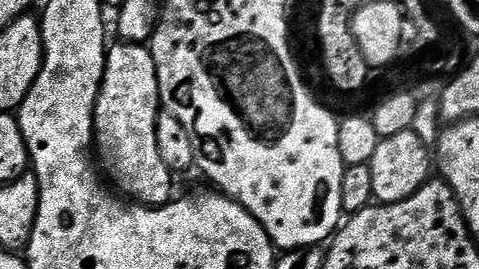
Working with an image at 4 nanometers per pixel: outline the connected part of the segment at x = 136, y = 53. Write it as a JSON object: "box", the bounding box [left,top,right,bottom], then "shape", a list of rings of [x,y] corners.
{"box":[92,40,174,208],"shape":[[[123,40],[117,43],[117,46],[115,43],[108,47],[104,79],[98,92],[96,110],[92,113],[94,150],[98,158],[100,153],[109,176],[116,181],[115,189],[121,195],[129,194],[132,197],[129,199],[153,208],[166,206],[174,198],[174,193],[172,194],[174,175],[166,168],[166,164],[162,164],[162,156],[158,152],[158,116],[162,113],[158,68],[154,64],[152,51],[147,45]]]}

